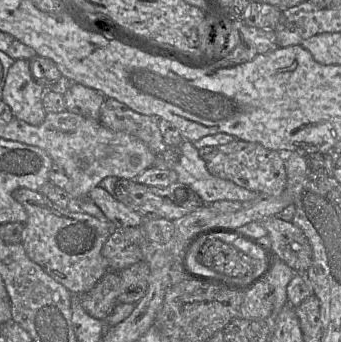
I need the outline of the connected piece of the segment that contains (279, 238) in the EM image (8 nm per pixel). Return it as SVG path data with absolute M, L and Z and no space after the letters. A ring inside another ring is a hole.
M277 216L261 221L271 240L271 254L285 262L297 273L306 273L313 261L311 244L303 231L293 222Z

